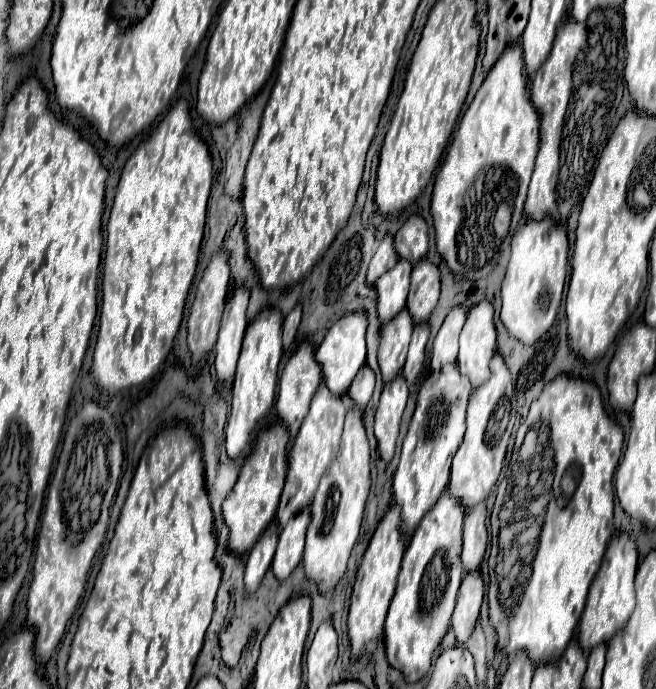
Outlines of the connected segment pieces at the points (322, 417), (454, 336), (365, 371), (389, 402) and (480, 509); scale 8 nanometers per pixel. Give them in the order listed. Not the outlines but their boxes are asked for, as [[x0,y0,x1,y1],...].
[[276,382,346,528],[432,306,466,372],[348,364,374,410],[374,374,408,462],[462,504,488,572]]

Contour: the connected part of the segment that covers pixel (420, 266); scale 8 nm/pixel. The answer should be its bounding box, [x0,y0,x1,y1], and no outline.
[406,260,440,322]

